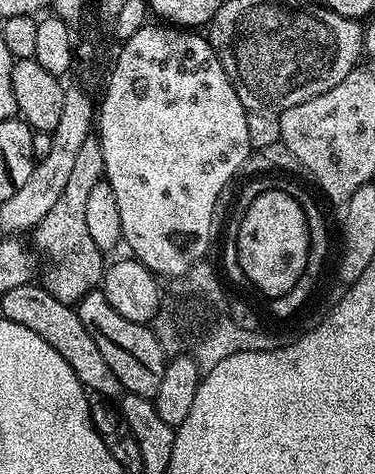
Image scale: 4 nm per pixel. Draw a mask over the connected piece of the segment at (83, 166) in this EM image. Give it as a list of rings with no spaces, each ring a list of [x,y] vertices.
[[[91,134],[76,154],[76,163],[68,174],[68,183],[56,201],[56,206],[52,206],[52,210],[48,210],[48,214],[44,214],[41,222],[32,229],[33,247],[54,259],[54,265],[43,274],[42,280],[40,276],[41,287],[46,288],[52,298],[71,306],[77,305],[84,294],[95,291],[101,285],[108,267],[107,261],[102,261],[105,259],[100,246],[96,246],[88,234],[85,216],[92,186],[104,178],[105,170],[102,147],[97,135]]]

